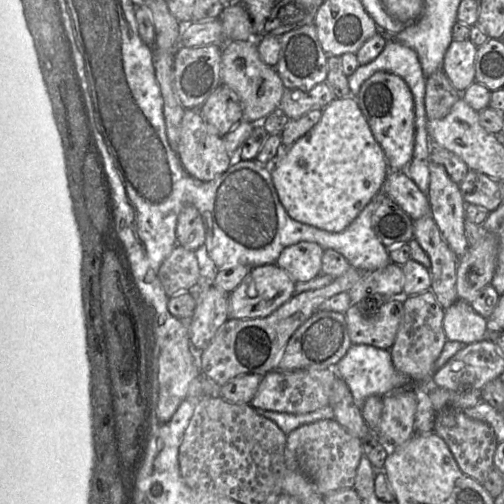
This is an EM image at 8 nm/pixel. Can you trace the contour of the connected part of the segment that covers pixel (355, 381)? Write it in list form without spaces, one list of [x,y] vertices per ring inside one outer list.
[[[352,344],[335,365],[335,371],[347,384],[360,411],[369,396],[383,397],[392,390],[417,390],[419,386],[410,377],[396,370],[389,350],[366,344]]]

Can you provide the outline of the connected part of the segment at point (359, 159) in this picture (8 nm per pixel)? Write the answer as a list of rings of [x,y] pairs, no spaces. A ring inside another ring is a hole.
[[[350,95],[344,98],[336,98],[332,102],[330,102],[322,110],[322,116],[319,122],[311,130],[300,137],[297,141],[295,141],[290,147],[283,148],[283,157],[281,159],[277,159],[276,167],[270,172],[270,174],[276,192],[278,194],[278,198],[284,209],[292,219],[303,224],[314,226],[321,230],[339,233],[345,230],[356,219],[356,217],[364,209],[364,207],[380,191],[382,191],[384,181],[389,171],[390,169],[388,167],[384,151],[373,136],[369,124],[359,107],[357,97]]]

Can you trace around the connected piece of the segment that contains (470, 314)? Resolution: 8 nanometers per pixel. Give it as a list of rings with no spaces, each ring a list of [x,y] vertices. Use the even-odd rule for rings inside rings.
[[[458,300],[444,310],[443,329],[447,340],[468,345],[487,337],[487,319],[478,314],[470,303]]]

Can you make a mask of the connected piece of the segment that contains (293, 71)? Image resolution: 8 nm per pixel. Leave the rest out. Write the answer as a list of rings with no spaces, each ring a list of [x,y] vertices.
[[[314,23],[288,31],[280,36],[281,50],[275,66],[285,88],[309,91],[315,85],[325,82],[328,74],[328,55],[318,39]]]

